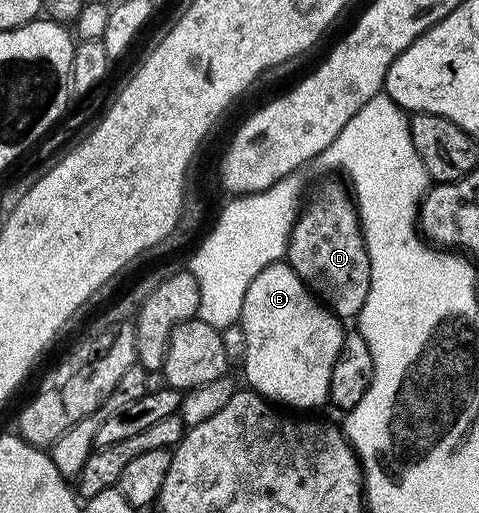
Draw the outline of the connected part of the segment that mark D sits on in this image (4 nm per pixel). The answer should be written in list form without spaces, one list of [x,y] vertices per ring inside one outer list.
[[[323,183],[311,195],[311,200],[302,204],[295,217],[295,224],[287,242],[285,261],[301,277],[303,284],[311,290],[326,306],[330,307],[340,320],[354,320],[365,305],[371,288],[371,266],[369,253],[363,240],[363,228],[359,225],[359,210],[355,207],[352,192],[339,183]]]

